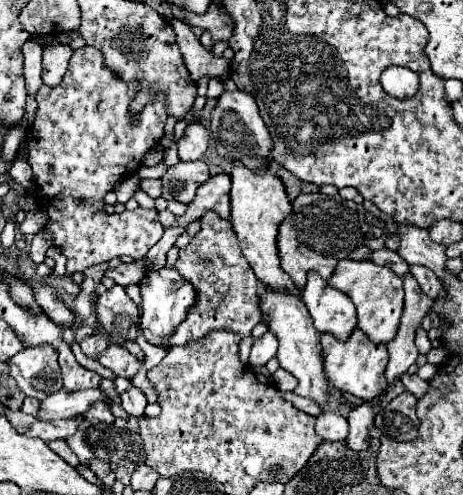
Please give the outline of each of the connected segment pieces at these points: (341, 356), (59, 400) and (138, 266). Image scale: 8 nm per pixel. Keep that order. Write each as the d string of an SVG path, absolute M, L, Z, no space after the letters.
M355 328L345 342L337 342L331 334L321 334L319 342L323 348L323 370L331 386L335 386L337 390L349 392L365 402L373 400L387 388L385 366L389 356L387 356L385 344L373 344L369 336L359 328Z
M61 388L57 394L51 394L49 398L45 398L41 402L41 410L37 414L39 420L63 420L69 416L77 416L77 414L85 414L85 410L89 410L89 406L93 406L93 402L107 402L111 412L115 416L127 418L125 408L117 402L109 402L105 400L101 388L89 388L89 390L65 390Z
M135 260L131 264L119 264L117 268L113 268L113 270L109 268L105 273L105 275L115 280L117 284L125 284L125 286L137 284L141 274L143 274L143 262L141 260Z

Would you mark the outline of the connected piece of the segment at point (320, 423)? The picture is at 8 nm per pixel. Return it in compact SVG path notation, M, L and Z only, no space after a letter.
M321 412L315 422L317 436L321 440L345 440L347 436L347 420L335 412Z

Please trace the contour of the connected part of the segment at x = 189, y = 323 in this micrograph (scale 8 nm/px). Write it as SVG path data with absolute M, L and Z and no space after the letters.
M205 210L199 222L201 230L179 250L179 260L175 264L175 270L197 290L197 302L189 308L181 326L165 338L165 348L201 340L213 330L233 330L235 334L241 334L241 338L247 338L251 336L253 326L261 322L261 312L257 308L259 282L237 246L233 224L211 210Z

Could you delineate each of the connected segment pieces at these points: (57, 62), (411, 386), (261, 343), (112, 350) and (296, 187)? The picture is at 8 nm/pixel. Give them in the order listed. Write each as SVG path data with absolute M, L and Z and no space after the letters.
M57 44L57 46L45 46L43 48L43 82L47 86L57 86L67 72L67 64L73 50L71 46Z
M403 374L401 376L401 382L403 382L403 386L405 386L405 390L407 392L411 392L411 394L415 394L415 396L423 396L425 392L427 392L427 388L429 388L429 384L425 382L425 380L421 380L417 374Z
M265 332L261 338L257 338L253 342L251 356L249 356L249 364L251 366L267 364L275 354L277 354L277 338L271 332Z
M111 344L101 356L99 356L99 362L113 370L113 374L117 376L125 376L125 378L133 378L143 366L145 366L145 358L137 358L133 356L131 352L127 352L125 348L117 346L117 344Z
M279 166L277 168L277 174L279 174L279 178L283 180L283 184L285 184L285 190L287 190L287 196L293 200L293 198L297 198L299 194L303 194L303 192L319 192L319 186L313 186L313 184L305 184L305 182L301 182L299 178L293 178L293 174L289 174L289 170L285 170L283 166Z

